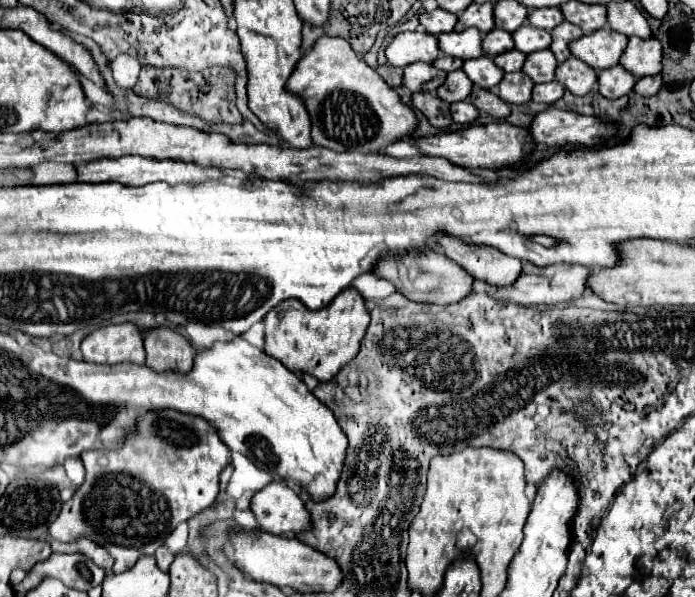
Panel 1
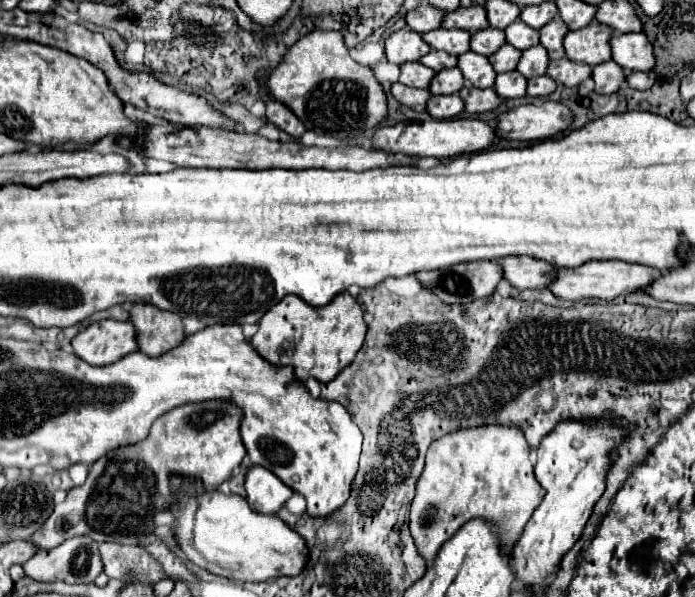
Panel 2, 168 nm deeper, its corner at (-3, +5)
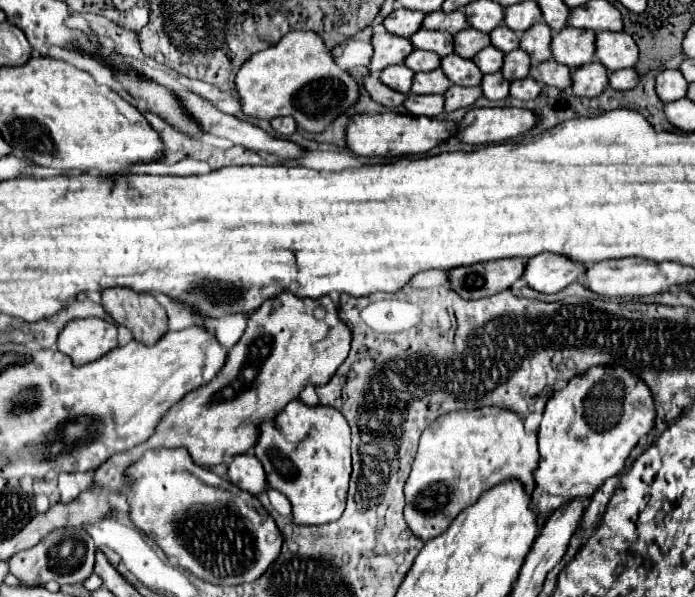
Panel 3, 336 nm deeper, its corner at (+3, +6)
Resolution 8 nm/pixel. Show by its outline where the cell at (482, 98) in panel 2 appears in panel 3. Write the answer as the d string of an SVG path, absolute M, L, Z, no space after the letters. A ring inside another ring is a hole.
M452 85L444 93L444 111L450 113L450 111L456 111L456 109L472 107L478 97L482 97L482 89L480 87L458 87L458 85Z

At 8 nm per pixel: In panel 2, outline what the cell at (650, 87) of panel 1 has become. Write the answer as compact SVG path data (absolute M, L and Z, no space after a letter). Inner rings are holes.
M652 70L650 72L632 72L626 76L626 82L634 90L648 90L650 86L654 86L656 74Z

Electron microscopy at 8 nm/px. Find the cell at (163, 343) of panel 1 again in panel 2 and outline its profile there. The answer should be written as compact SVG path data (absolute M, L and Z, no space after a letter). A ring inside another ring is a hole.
M134 304L130 310L130 322L136 326L140 350L150 358L162 356L164 352L180 346L186 338L186 330L178 314L158 310L150 304Z

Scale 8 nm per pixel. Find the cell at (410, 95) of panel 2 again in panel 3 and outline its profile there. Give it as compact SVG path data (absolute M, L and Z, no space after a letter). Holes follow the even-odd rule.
M366 75L366 77L362 79L362 83L364 83L364 89L368 91L368 95L370 95L376 103L380 103L380 105L384 105L384 107L398 107L398 105L402 105L404 99L406 99L406 95L396 93L394 89L386 87L380 79L374 79L372 75Z

